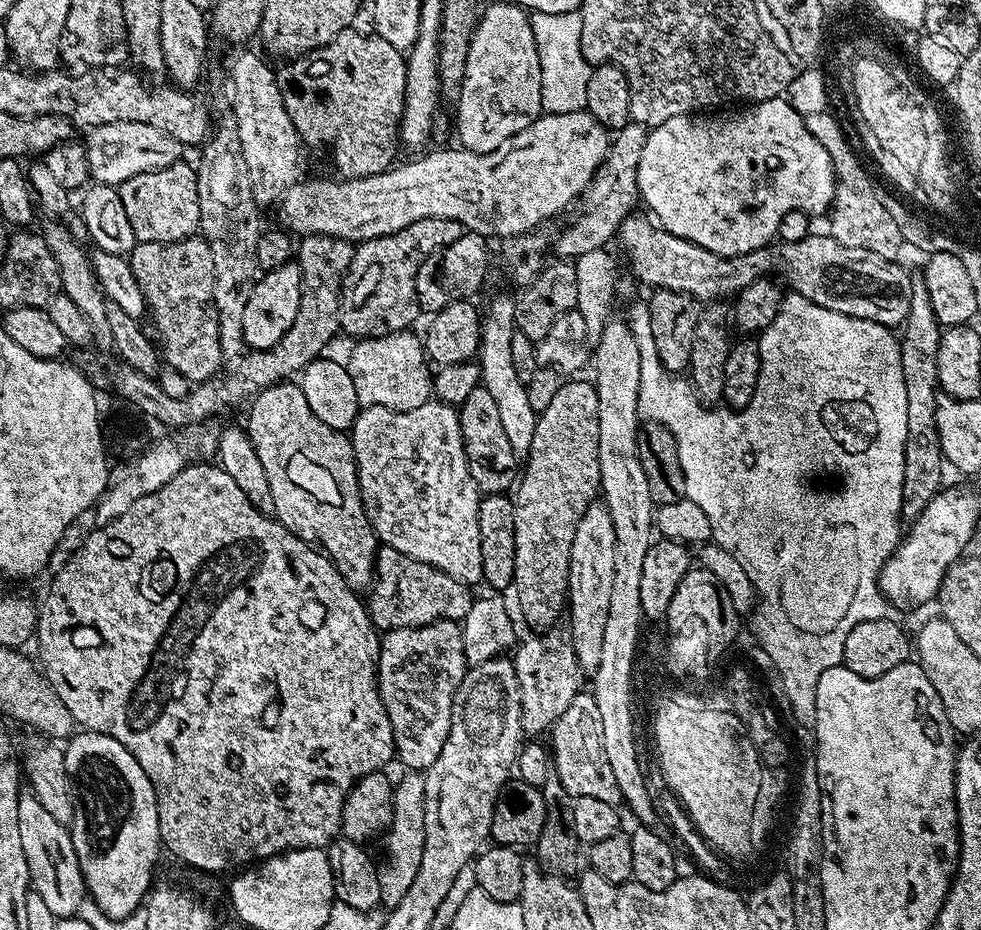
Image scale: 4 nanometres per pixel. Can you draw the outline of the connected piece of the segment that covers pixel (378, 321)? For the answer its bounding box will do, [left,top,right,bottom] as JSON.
[340,218,465,340]

